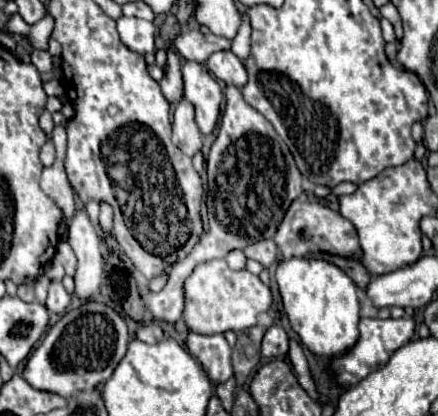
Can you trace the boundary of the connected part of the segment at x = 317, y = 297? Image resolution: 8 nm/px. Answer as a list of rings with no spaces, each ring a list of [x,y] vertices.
[[[288,259],[278,265],[276,283],[280,287],[290,325],[310,353],[336,359],[342,351],[350,351],[350,347],[354,347],[358,341],[360,303],[356,285],[344,271],[322,259]]]

